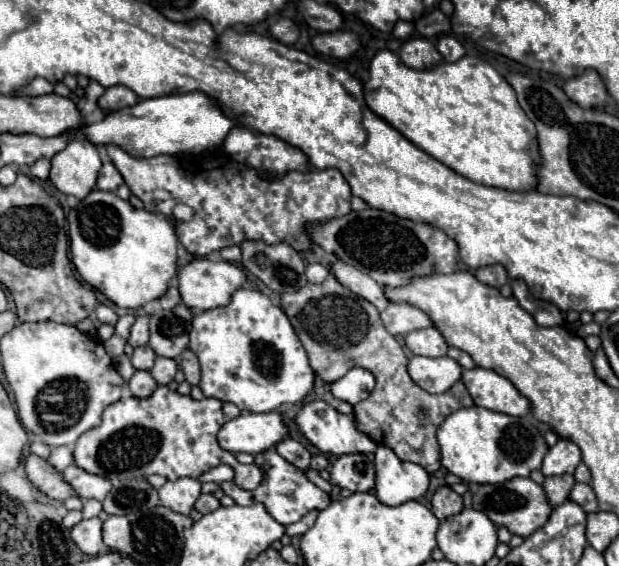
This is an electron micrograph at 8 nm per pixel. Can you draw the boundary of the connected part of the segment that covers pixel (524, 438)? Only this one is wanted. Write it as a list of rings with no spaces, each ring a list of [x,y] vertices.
[[[468,407],[452,413],[436,431],[440,465],[468,483],[498,485],[514,477],[528,477],[542,467],[548,445],[534,427],[532,417],[512,417],[484,407]]]

